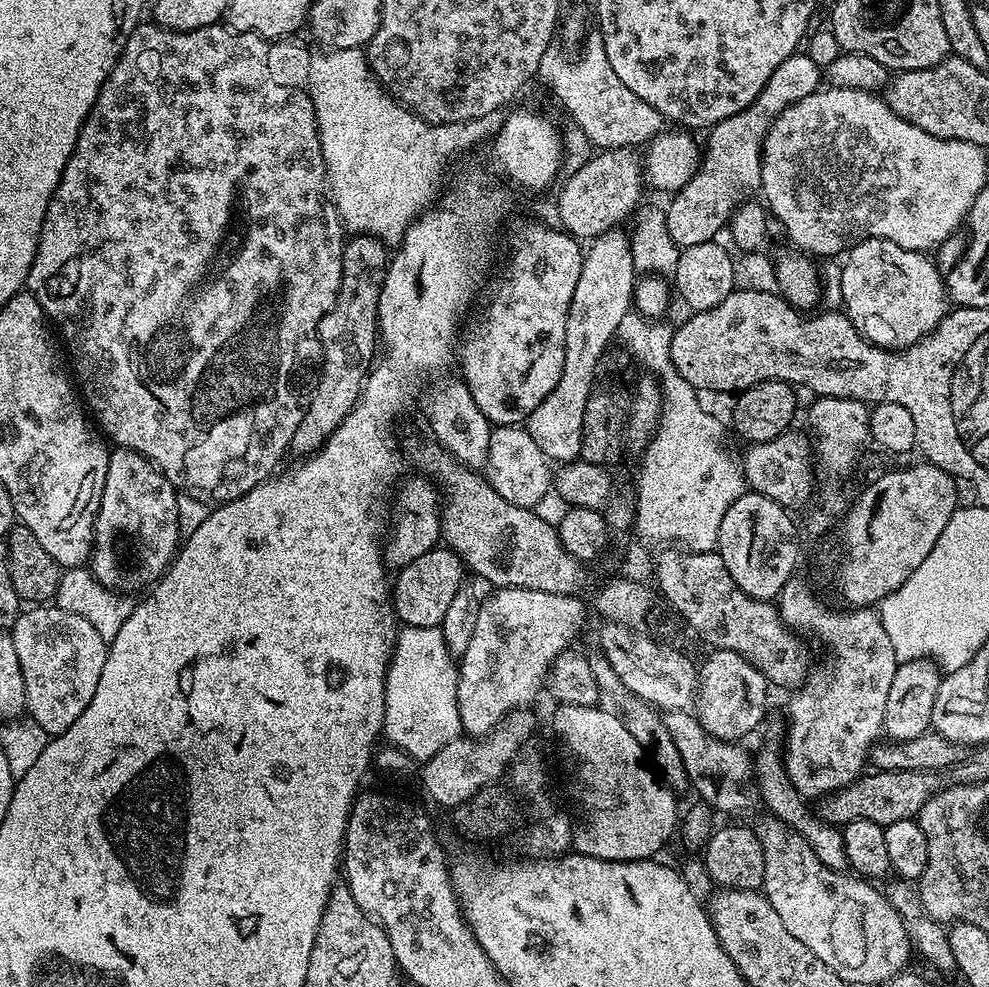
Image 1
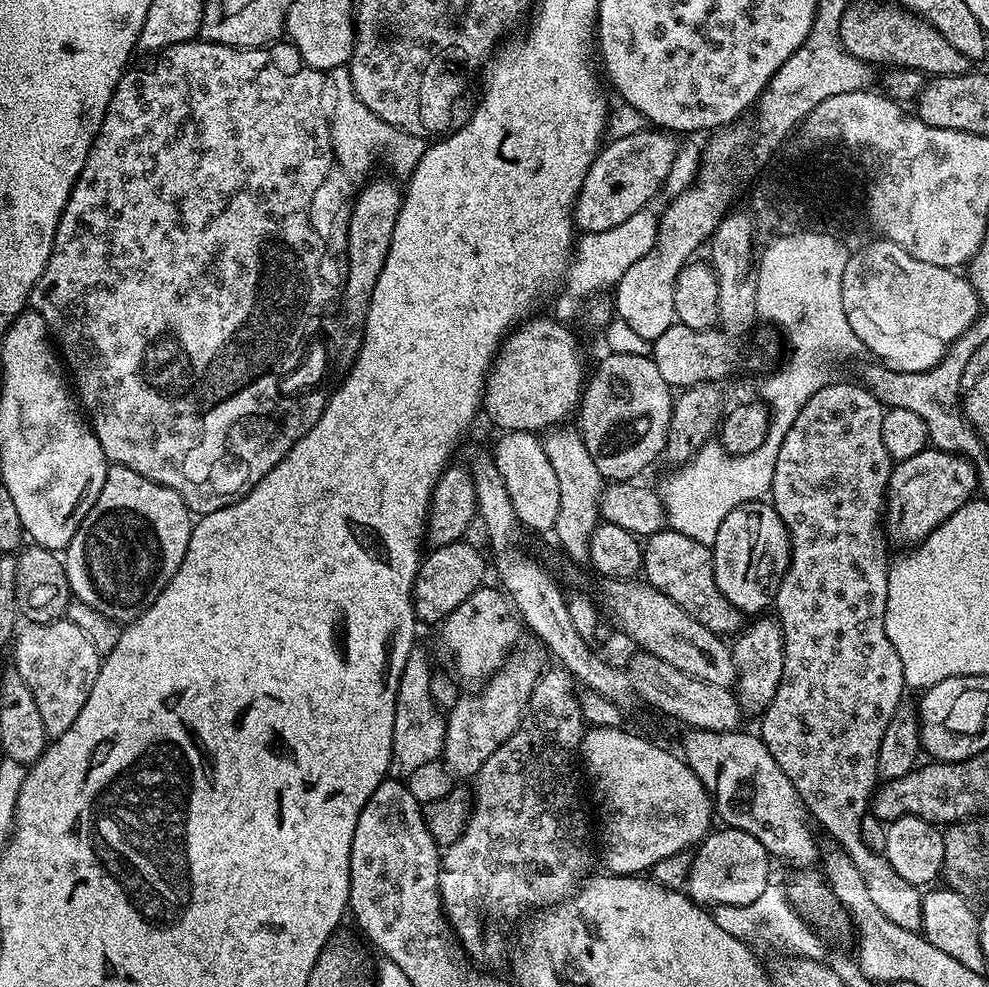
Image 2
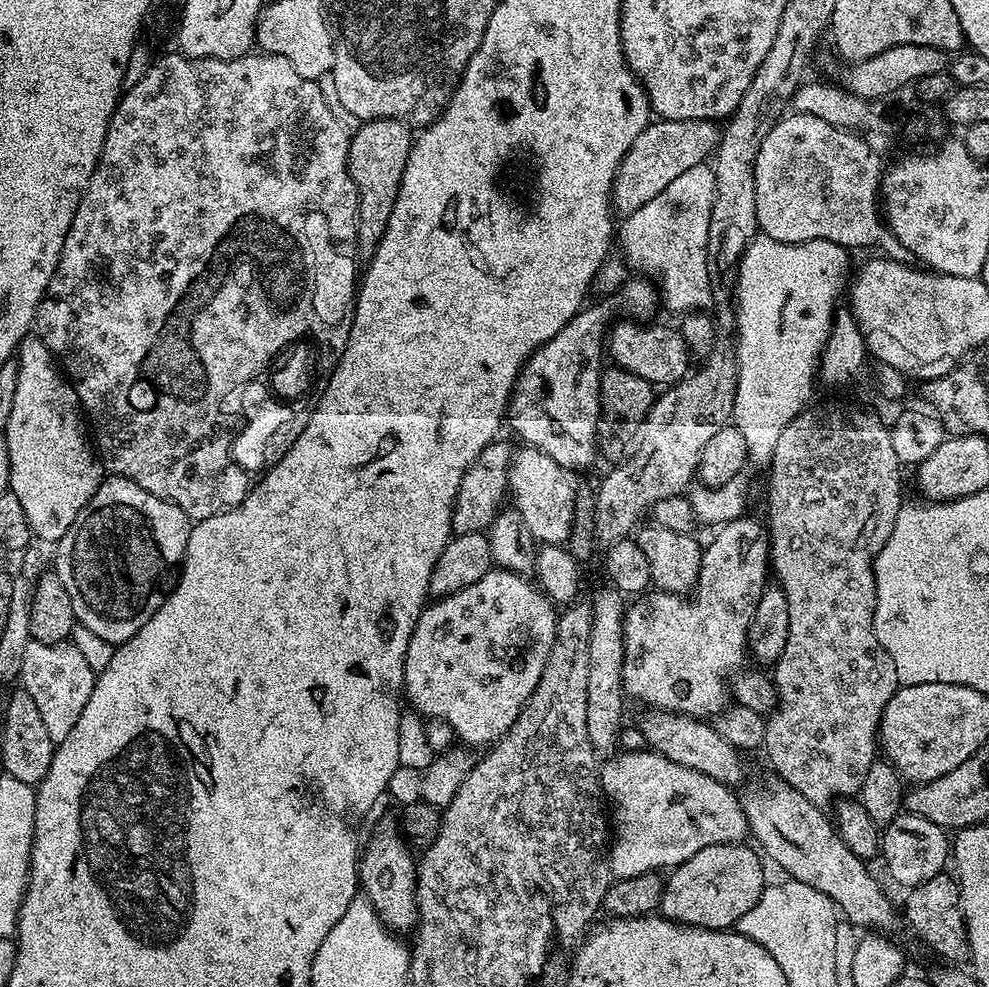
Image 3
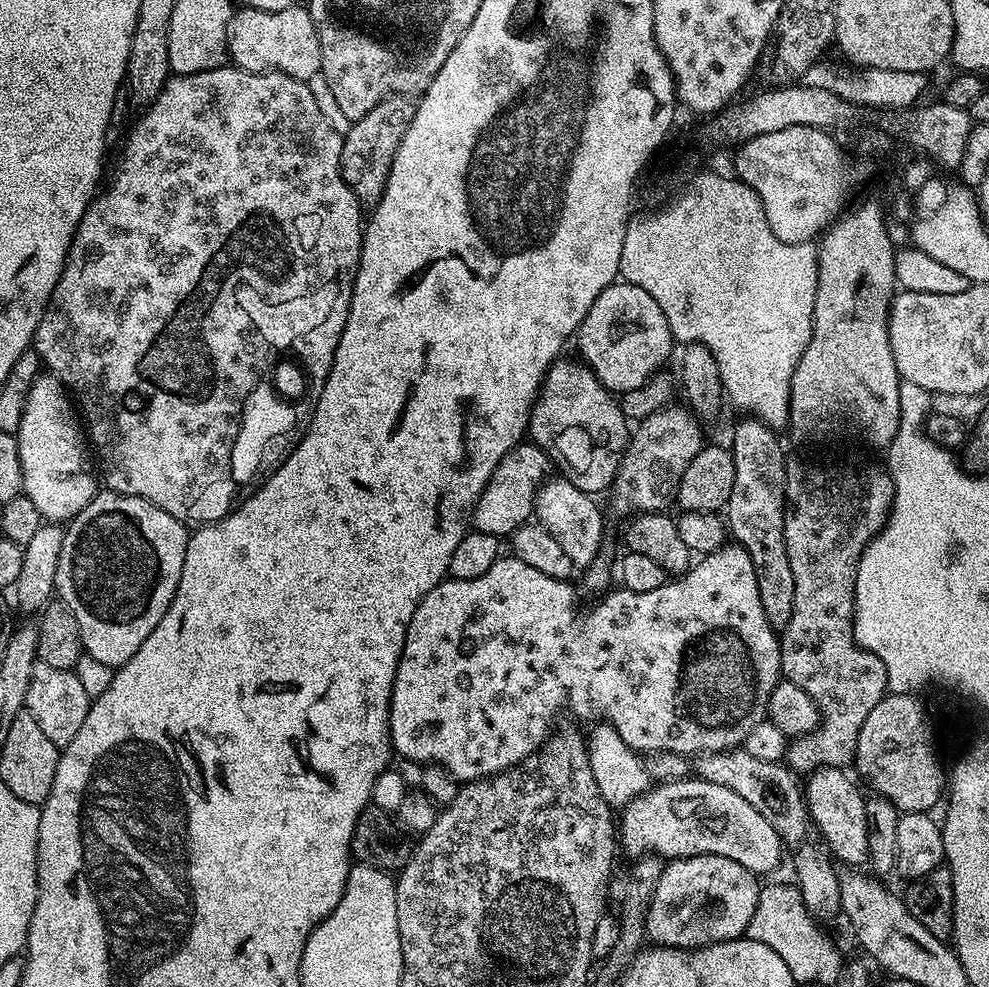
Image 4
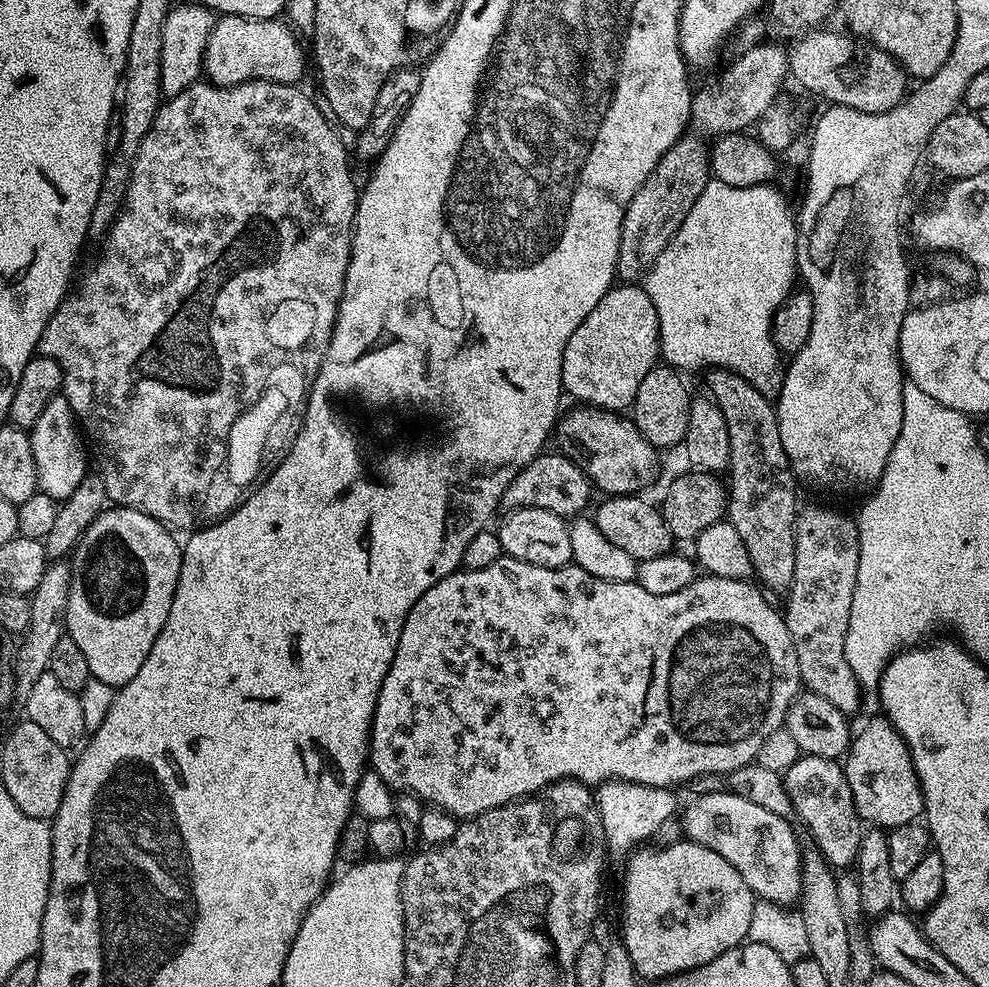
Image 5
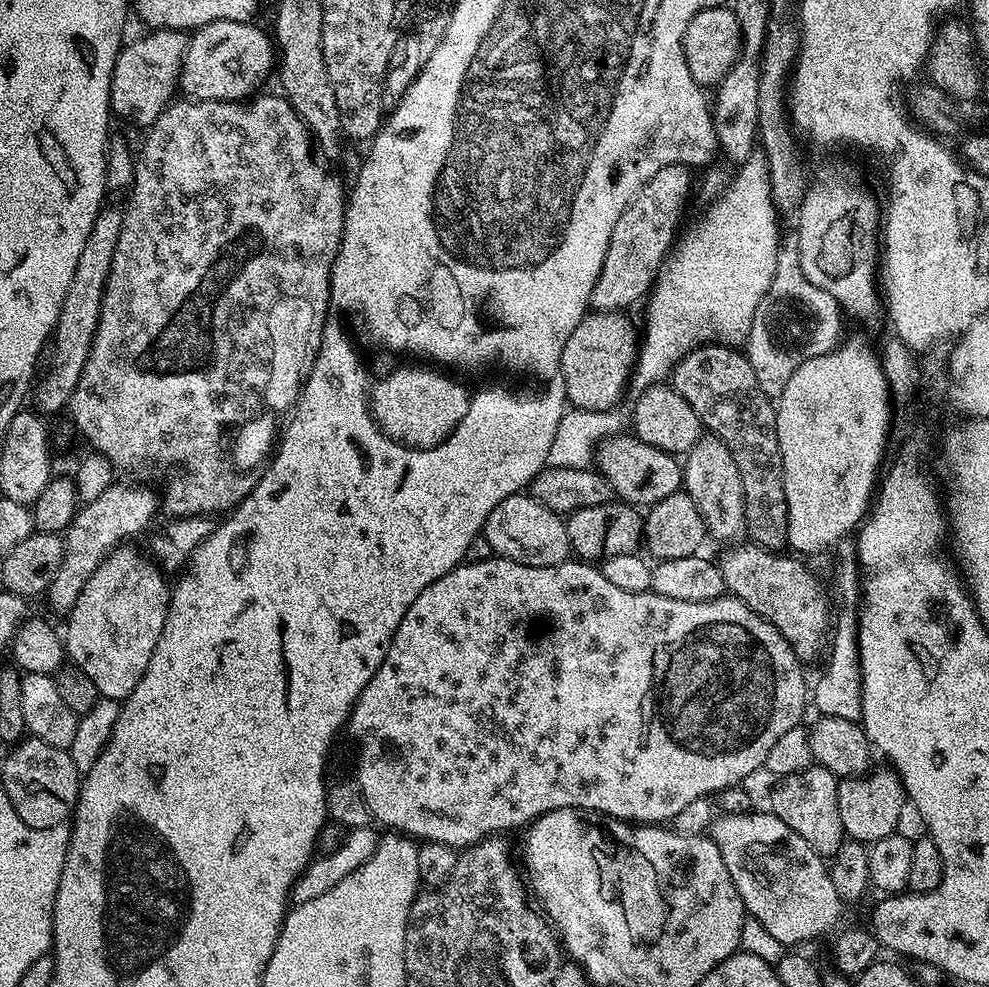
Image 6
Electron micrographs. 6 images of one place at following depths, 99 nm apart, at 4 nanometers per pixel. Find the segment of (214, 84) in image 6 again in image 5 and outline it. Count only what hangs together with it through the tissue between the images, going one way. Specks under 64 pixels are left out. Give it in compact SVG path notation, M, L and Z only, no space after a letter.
M220 16L213 23L206 42L202 72L219 88L238 86L251 80L296 84L304 72L304 52L299 42L297 33L280 18L247 20L244 16Z

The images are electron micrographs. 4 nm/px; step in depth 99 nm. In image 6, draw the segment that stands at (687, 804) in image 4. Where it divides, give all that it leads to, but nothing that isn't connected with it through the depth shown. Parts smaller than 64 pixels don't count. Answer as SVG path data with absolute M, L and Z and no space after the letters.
M768 810L720 814L712 822L710 838L718 846L726 870L730 870L730 878L742 898L745 913L764 926L778 942L785 946L804 946L800 944L826 935L839 922L846 902L834 888L825 857L818 855L806 838L798 838L782 818Z

